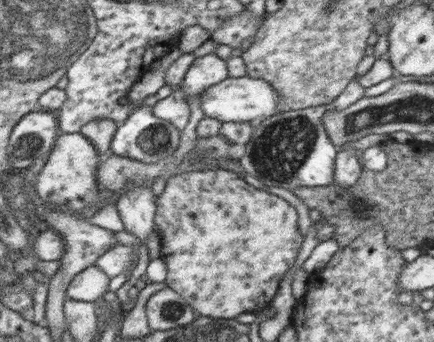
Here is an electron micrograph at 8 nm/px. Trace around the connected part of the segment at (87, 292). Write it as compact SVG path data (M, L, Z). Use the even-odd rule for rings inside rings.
M95 265L82 270L68 285L65 292L67 298L92 304L108 290L110 278Z

